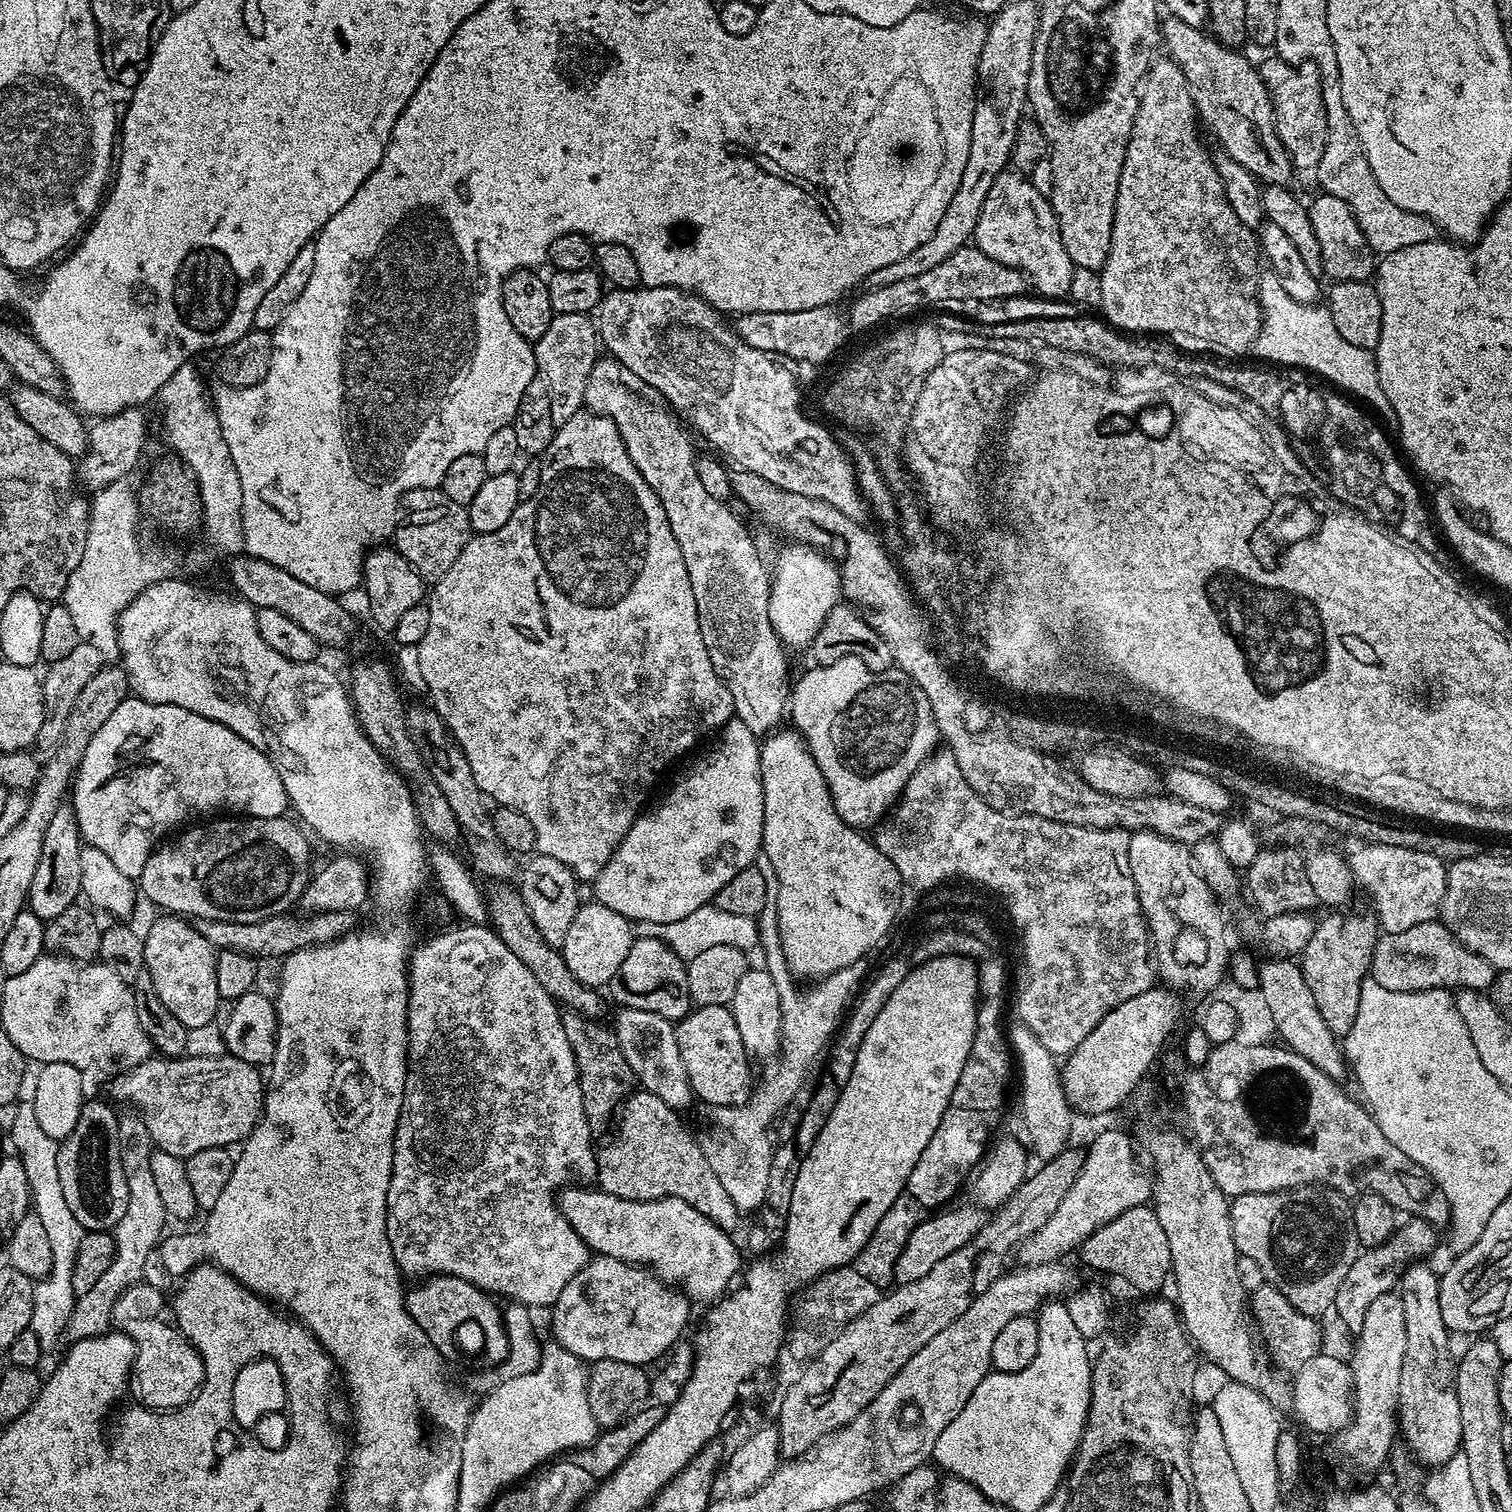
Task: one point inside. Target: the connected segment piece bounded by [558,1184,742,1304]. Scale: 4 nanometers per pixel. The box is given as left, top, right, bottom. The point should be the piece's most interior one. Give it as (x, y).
(681, 1245)

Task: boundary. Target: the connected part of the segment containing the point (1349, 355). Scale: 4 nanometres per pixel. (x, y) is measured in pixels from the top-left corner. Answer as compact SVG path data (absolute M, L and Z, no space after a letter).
M1268 274L1260 285L1261 323L1258 338L1252 347L1259 361L1284 366L1298 366L1326 378L1335 389L1370 404L1387 420L1385 425L1396 427L1397 418L1389 398L1382 391L1377 374L1375 353L1368 348L1351 345L1334 325L1333 316L1319 303L1299 304L1282 290L1276 277Z

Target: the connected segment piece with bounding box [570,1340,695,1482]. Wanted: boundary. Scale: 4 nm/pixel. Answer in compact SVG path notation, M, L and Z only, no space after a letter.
M680 1340L674 1344L667 1357L668 1362L663 1366L660 1373L651 1377L651 1386L647 1394L647 1405L634 1413L629 1420L622 1422L618 1426L601 1431L596 1439L590 1444L585 1444L583 1448L574 1448L570 1453L570 1458L575 1465L579 1465L581 1469L585 1469L591 1474L596 1482L604 1480L610 1476L612 1472L621 1464L630 1453L635 1450L642 1442L642 1438L646 1438L646 1434L650 1434L650 1430L654 1430L654 1426L658 1426L658 1422L662 1422L665 1409L672 1406L674 1401L680 1397L682 1389L688 1381L688 1375L691 1372L693 1356L695 1355L695 1345L687 1340Z

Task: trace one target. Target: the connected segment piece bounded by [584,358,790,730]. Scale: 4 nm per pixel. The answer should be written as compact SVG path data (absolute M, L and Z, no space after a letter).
M600 358L590 370L584 402L587 411L609 416L615 422L630 458L660 495L690 574L700 623L712 624L710 640L718 653L719 674L732 691L735 715L751 728L775 729L790 708L788 660L768 613L770 572L747 526L724 505L727 503L723 499L706 494L696 469L697 449L692 449L681 417L650 382L642 382L622 362Z

